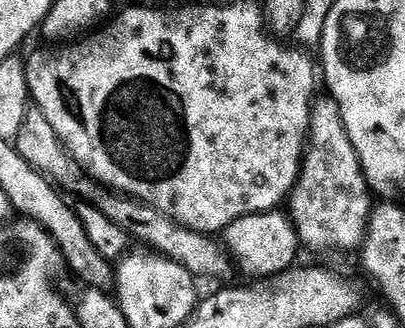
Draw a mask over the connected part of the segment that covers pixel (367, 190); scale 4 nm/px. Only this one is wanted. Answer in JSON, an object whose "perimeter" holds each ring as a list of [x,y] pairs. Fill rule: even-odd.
{"perimeter":[[[331,98],[317,99],[312,105],[312,117],[308,120],[304,163],[286,204],[292,225],[296,227],[296,233],[300,235],[301,245],[305,249],[313,248],[316,252],[354,251],[355,253],[363,245],[364,239],[368,237],[368,223],[374,207],[372,196],[374,197],[374,192],[367,177],[364,176],[359,154],[348,137],[348,131],[344,129],[340,108]]]}

